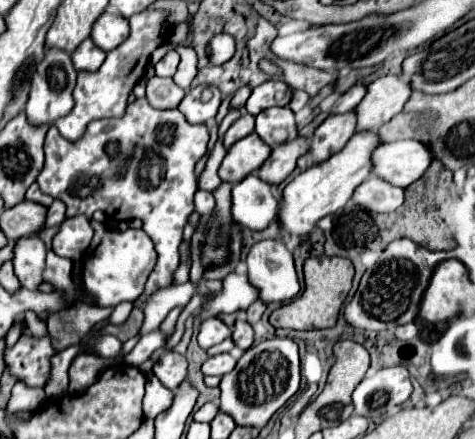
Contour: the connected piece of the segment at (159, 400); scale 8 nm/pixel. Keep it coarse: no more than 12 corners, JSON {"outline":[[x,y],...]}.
{"outline":[[149,377],[143,397],[145,417],[155,419],[173,403],[173,391]]}

